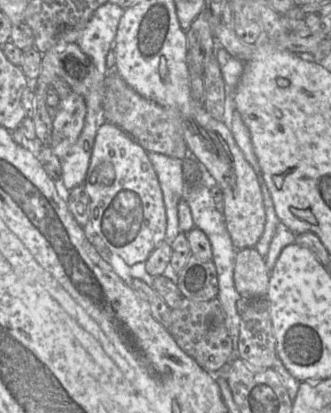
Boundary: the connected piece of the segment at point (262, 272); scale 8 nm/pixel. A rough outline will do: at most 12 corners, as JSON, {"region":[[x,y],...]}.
{"region":[[255,247],[237,250],[241,298],[265,298],[269,274]]}

